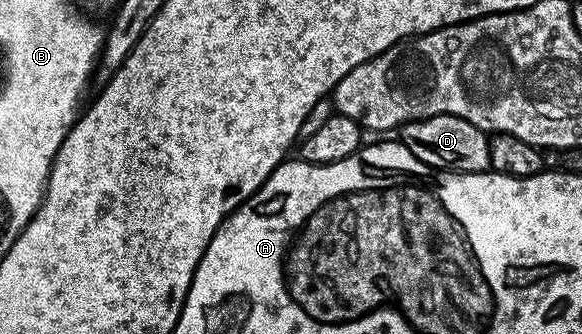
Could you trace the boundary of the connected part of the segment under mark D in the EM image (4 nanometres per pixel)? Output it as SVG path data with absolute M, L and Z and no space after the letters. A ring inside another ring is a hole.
M435 115L422 121L407 121L400 126L401 144L432 169L448 169L455 173L484 173L491 166L489 137L475 123L455 115Z

